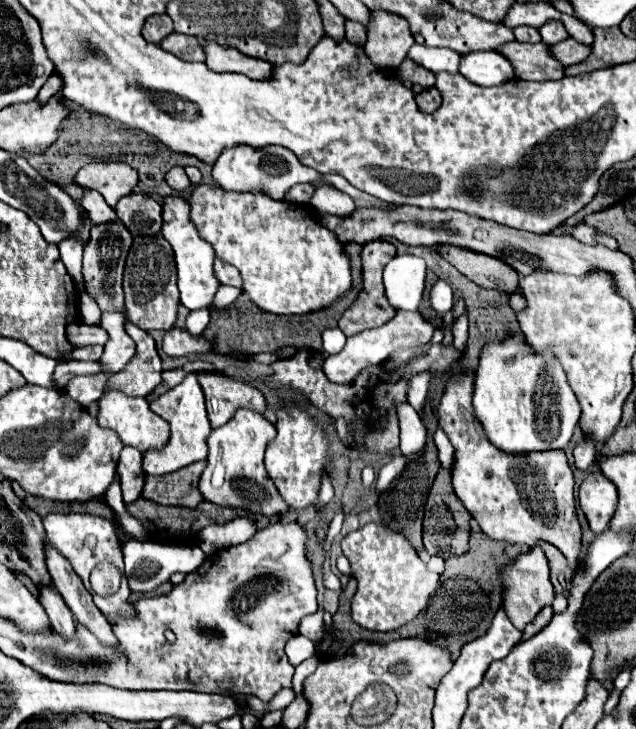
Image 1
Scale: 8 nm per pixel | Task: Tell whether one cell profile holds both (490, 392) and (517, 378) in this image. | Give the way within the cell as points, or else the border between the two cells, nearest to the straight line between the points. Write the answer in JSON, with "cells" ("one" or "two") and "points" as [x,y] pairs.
{"cells":"one","points":[[501,377]]}

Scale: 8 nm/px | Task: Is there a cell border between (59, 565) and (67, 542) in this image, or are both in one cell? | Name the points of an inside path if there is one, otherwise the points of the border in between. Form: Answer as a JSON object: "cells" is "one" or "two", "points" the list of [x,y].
{"cells":"two","points":[[46,541],[52,543],[52,545],[54,545],[54,547],[57,548],[57,550],[61,552],[61,554],[63,554],[63,556],[66,556]]}

